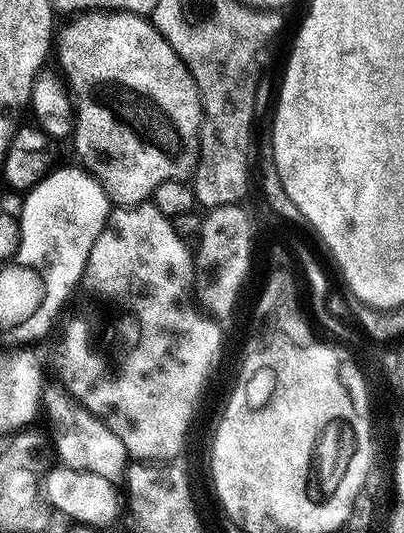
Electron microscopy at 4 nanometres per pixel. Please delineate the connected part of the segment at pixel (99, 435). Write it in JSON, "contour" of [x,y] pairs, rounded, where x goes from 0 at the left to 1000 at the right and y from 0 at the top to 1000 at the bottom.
{"contour":[[[153,720],[114,732],[104,743],[111,762],[111,782],[126,795],[126,812],[136,818],[136,850],[168,880],[220,884],[230,891],[250,891],[260,899],[292,904],[312,889],[319,859],[309,846],[309,831],[260,801],[250,784],[233,782],[208,760],[196,758]]]}

